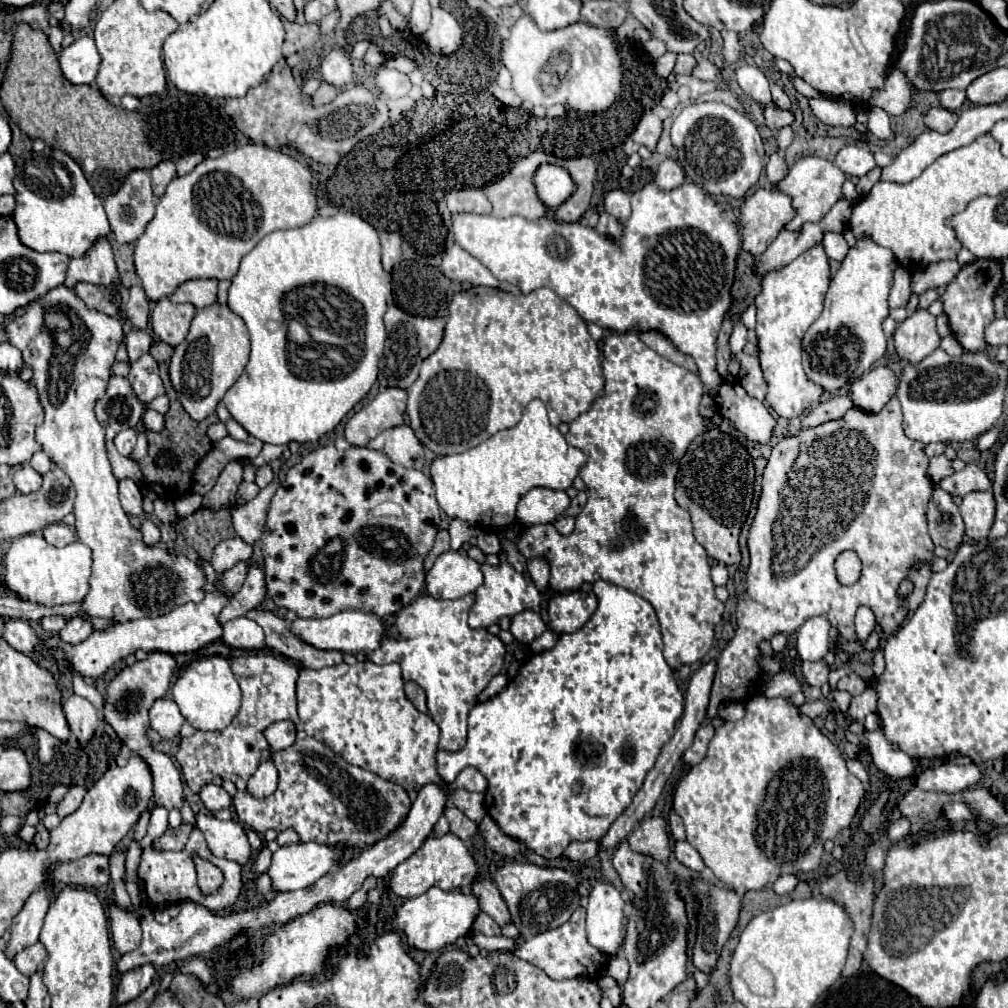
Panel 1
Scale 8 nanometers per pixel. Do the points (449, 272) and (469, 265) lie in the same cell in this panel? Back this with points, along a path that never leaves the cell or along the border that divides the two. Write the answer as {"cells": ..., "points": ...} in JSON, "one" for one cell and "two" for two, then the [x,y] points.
{"cells":"one","points":[[458,273]]}

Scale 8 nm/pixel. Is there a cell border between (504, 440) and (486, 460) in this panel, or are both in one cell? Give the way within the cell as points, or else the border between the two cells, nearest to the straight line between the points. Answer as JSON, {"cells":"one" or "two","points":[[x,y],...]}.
{"cells":"one","points":[[498,450]]}

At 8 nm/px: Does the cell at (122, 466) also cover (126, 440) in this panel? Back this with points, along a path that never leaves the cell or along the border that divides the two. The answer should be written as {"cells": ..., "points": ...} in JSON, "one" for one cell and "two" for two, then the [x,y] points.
{"cells":"two","points":[[113,441],[116,445],[116,448],[118,449],[118,452],[122,456],[131,457]]}

